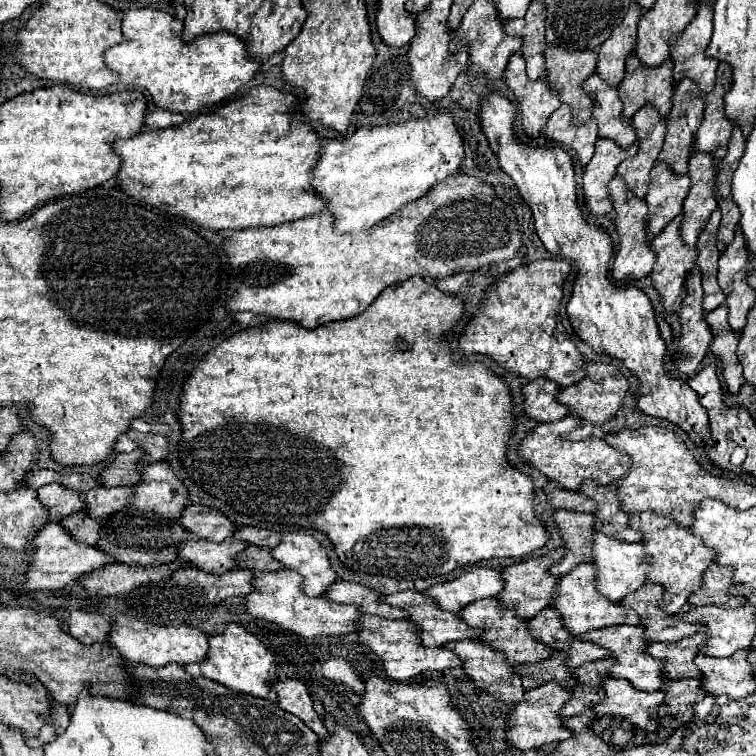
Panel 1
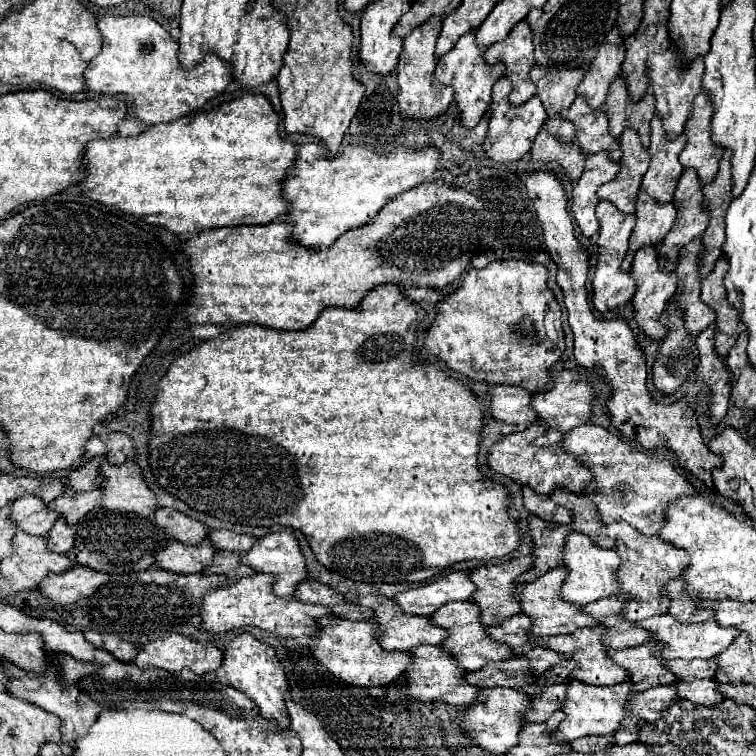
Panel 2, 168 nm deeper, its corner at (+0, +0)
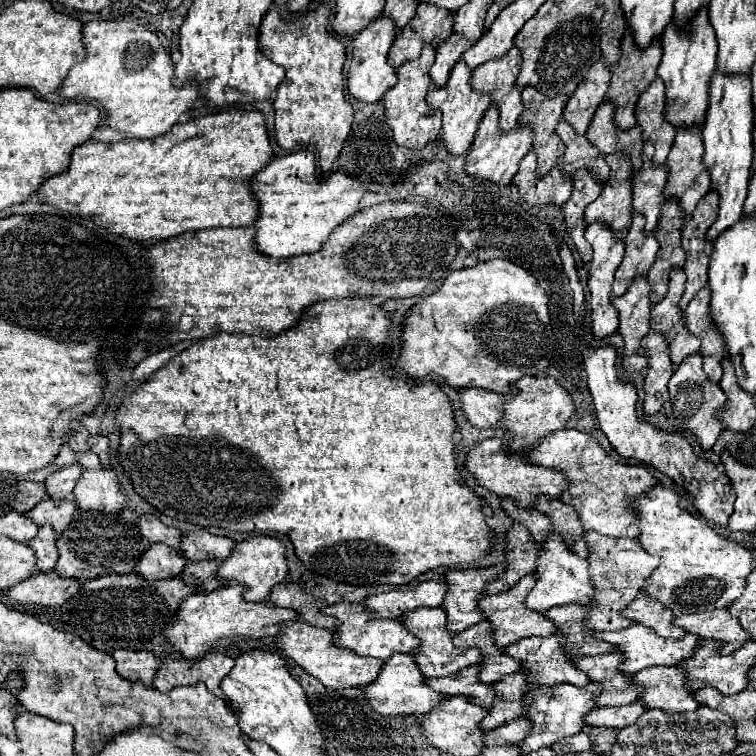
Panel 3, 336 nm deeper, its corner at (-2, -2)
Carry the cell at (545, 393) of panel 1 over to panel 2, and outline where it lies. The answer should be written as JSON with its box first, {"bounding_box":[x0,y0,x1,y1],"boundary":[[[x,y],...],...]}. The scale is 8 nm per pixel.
{"bounding_box":[490,386,538,424],"boundary":[[[490,386],[492,418],[506,424],[534,424],[538,416],[532,408],[534,394],[520,386]]]}

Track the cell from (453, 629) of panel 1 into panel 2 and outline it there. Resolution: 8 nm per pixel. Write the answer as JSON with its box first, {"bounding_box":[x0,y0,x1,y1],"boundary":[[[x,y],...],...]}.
{"bounding_box":[354,596,450,650],"boundary":[[[364,596],[354,602],[374,610],[374,618],[380,624],[380,644],[386,650],[412,650],[420,644],[442,644],[450,634],[446,628],[434,626],[430,618],[404,614],[392,598]]]}

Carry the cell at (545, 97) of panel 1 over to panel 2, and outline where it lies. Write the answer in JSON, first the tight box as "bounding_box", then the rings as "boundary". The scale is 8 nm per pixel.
{"bounding_box":[484,74,548,162],"boundary":[[[504,74],[492,90],[492,104],[490,104],[490,126],[488,126],[488,138],[484,142],[486,154],[496,160],[496,162],[516,162],[520,160],[526,152],[530,152],[530,146],[538,134],[538,130],[542,128],[542,124],[546,122],[548,114],[540,102],[538,96],[532,96],[528,102],[514,106],[508,102],[508,96],[512,92],[512,80]]]}

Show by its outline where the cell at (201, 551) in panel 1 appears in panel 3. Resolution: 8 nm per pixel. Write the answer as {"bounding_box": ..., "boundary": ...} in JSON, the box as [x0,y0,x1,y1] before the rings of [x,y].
{"bounding_box":[134,544,186,582],"boundary":[[[152,544],[134,566],[134,572],[142,576],[148,582],[162,580],[162,578],[176,578],[182,568],[186,566],[186,560],[178,556],[176,548],[164,546],[164,544]]]}

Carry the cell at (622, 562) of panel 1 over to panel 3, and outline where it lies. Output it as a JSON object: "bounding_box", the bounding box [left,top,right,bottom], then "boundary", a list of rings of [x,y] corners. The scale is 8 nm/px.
{"bounding_box":[524,532,594,612],"boundary":[[[550,532],[548,540],[542,542],[540,554],[536,560],[536,584],[528,592],[524,604],[530,610],[546,612],[552,606],[564,606],[564,604],[586,604],[590,596],[594,594],[594,588],[590,586],[588,576],[588,562],[584,558],[574,556],[574,552],[566,552],[566,544],[562,544],[562,536],[556,532]]]}

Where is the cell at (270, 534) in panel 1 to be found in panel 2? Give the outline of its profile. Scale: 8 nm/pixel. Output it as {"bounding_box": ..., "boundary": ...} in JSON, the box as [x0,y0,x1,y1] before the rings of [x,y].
{"bounding_box":[210,530,256,552],"boundary":[[[212,530],[210,540],[218,550],[232,550],[232,552],[248,552],[256,544],[256,536],[252,534],[238,534],[232,530]]]}

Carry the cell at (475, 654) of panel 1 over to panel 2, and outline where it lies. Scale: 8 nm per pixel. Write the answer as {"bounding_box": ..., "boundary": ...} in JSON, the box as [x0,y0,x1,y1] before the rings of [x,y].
{"bounding_box":[406,644,482,706],"boundary":[[[424,644],[424,646],[418,646],[416,650],[410,650],[410,654],[414,654],[414,664],[408,668],[406,678],[408,678],[408,690],[412,698],[448,702],[448,704],[458,704],[458,706],[472,706],[478,702],[482,688],[466,682],[464,678],[466,670],[456,662],[452,654],[448,654],[448,650],[444,650],[442,646]]]}

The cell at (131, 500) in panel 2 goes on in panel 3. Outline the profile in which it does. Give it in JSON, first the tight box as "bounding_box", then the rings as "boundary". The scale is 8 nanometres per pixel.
{"bounding_box":[74,452,126,514],"boundary":[[[78,452],[76,464],[82,466],[82,476],[74,486],[78,508],[110,514],[124,510],[126,496],[118,486],[114,470],[104,470],[94,452]]]}

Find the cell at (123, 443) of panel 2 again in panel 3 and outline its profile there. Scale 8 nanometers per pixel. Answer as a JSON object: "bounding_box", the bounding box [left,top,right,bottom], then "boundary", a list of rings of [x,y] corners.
{"bounding_box":[90,436,110,468],"boundary":[[[94,436],[90,440],[90,450],[100,458],[100,464],[104,468],[110,468],[110,464],[108,464],[108,438],[106,436]]]}

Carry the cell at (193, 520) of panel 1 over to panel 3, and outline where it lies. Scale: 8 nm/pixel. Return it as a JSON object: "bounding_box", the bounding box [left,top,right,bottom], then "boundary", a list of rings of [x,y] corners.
{"bounding_box":[136,516,180,548],"boundary":[[[142,516],[136,520],[136,524],[138,524],[138,532],[142,538],[146,538],[150,542],[162,542],[166,546],[178,548],[180,532],[176,528],[164,526],[156,516]]]}

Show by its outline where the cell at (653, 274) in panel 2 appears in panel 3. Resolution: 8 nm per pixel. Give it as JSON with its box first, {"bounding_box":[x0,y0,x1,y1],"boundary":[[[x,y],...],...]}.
{"bounding_box":[612,278,650,372],"boundary":[[[646,278],[634,280],[630,292],[614,298],[612,306],[620,314],[618,332],[624,338],[622,366],[628,372],[646,372],[646,358],[638,356],[640,340],[650,332],[650,288]]]}

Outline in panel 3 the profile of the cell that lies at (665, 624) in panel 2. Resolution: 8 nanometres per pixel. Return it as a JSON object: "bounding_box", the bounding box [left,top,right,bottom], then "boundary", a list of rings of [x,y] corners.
{"bounding_box":[594,624,698,676],"boundary":[[[632,624],[620,632],[594,632],[594,636],[598,640],[604,640],[616,646],[616,650],[624,656],[624,660],[618,664],[618,670],[630,676],[650,666],[676,666],[686,656],[692,656],[694,646],[698,644],[698,636],[684,634],[680,640],[670,640],[670,638],[658,636],[656,632],[650,632],[650,628],[644,628],[642,624]]]}

